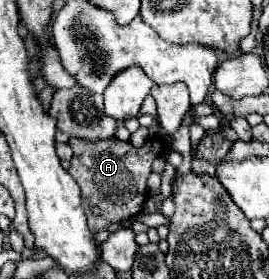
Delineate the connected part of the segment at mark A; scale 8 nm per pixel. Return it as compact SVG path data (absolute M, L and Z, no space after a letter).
M70 137L68 143L74 151L68 173L82 189L82 207L90 211L92 205L100 205L102 209L100 217L94 217L92 211L88 213L88 227L92 233L98 233L110 223L132 219L144 211L144 203L148 199L146 179L152 173L152 161L164 151L162 139L152 137L142 147L134 147L130 141L120 141L116 137L98 141Z

